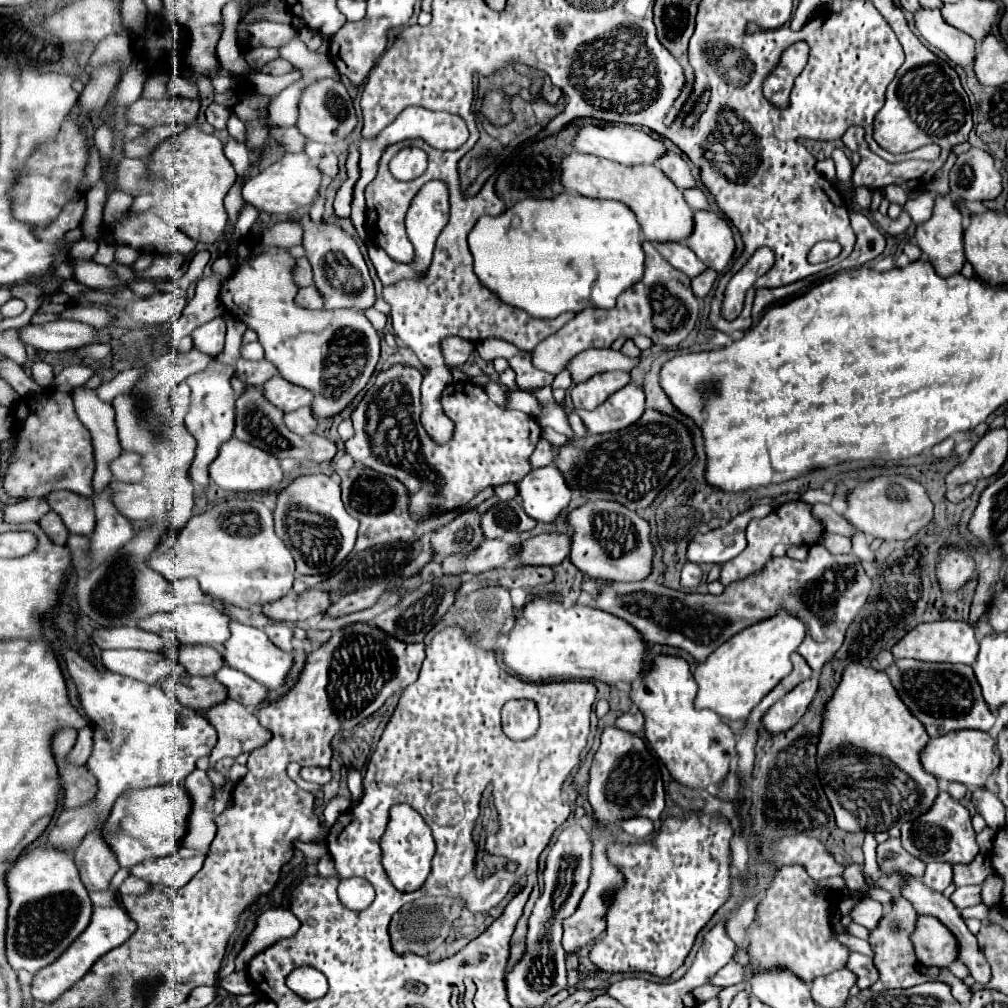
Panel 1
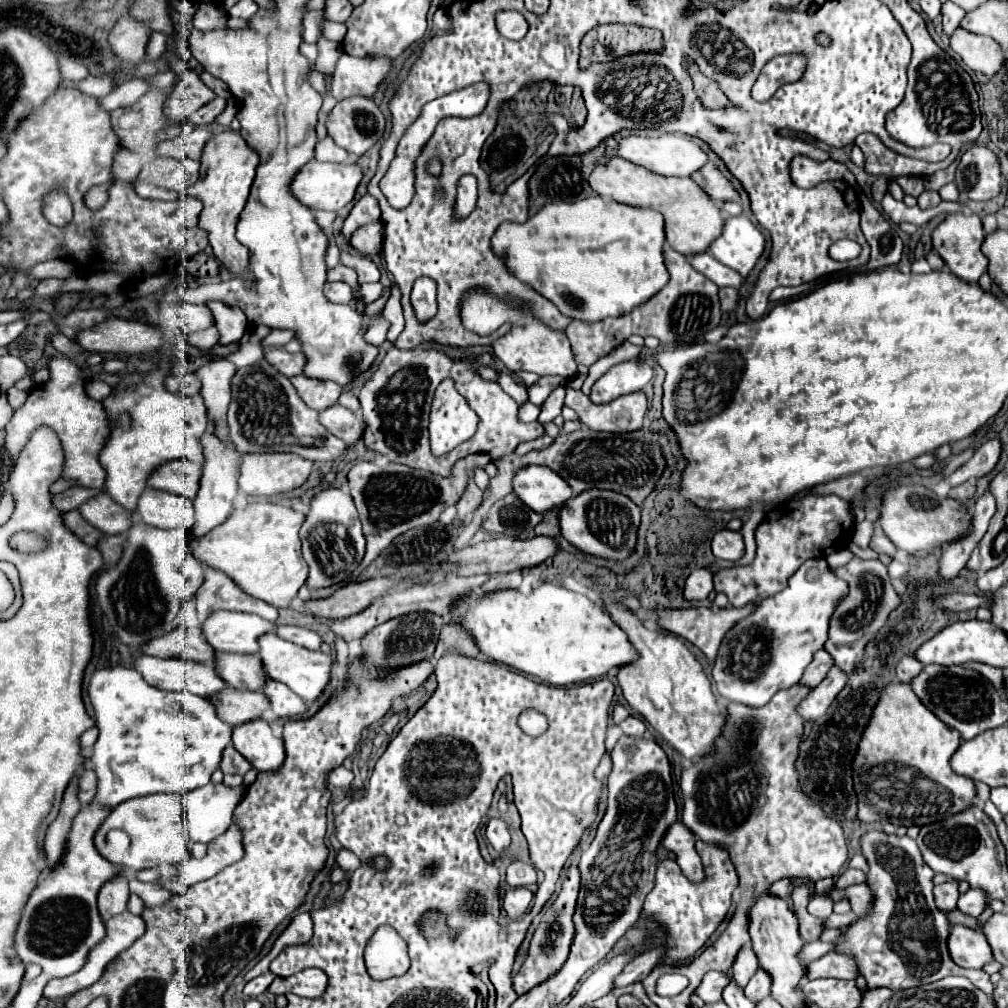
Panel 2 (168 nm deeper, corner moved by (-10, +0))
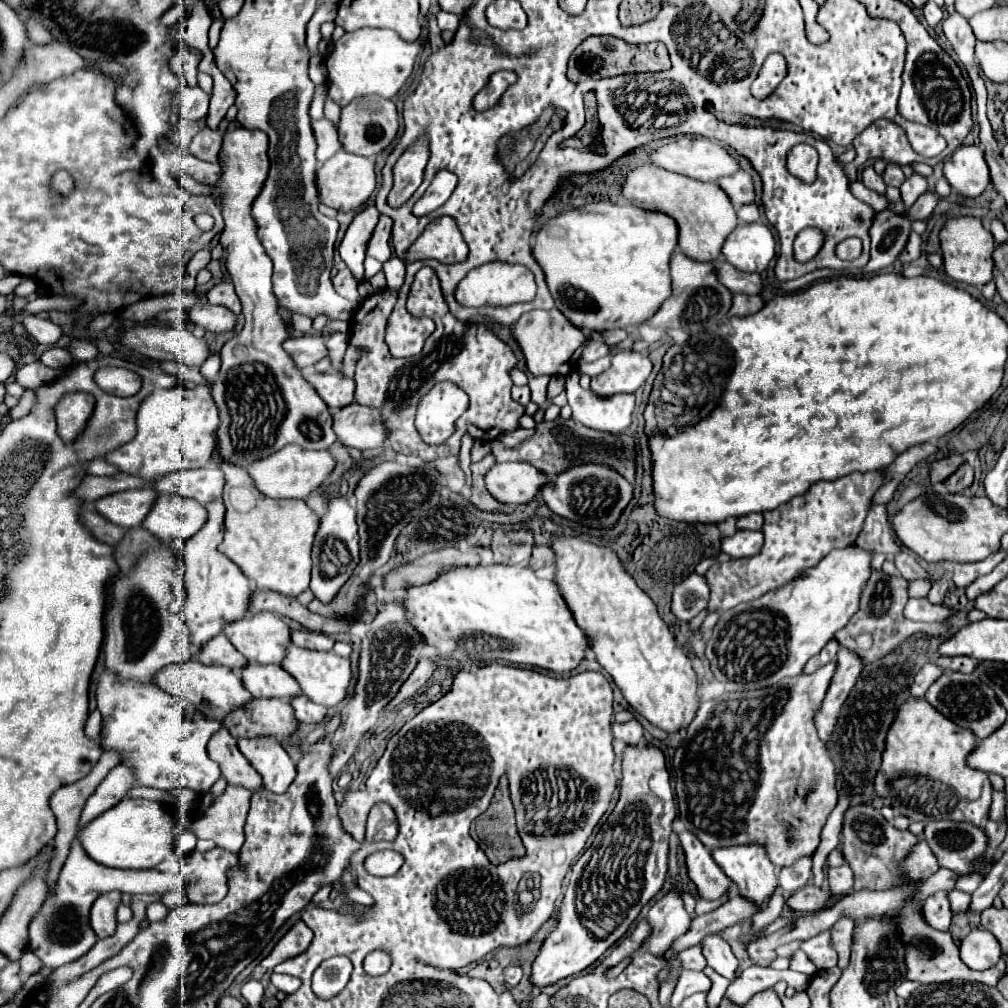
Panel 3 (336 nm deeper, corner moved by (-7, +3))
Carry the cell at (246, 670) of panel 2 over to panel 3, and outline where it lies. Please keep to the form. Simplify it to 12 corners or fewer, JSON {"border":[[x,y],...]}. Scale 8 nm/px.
{"border":[[249,662],[241,670],[255,698],[301,694],[297,680],[279,664]]}

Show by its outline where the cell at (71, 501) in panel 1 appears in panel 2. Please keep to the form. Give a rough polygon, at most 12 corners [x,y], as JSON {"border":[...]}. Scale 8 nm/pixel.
{"border":[[106,493],[78,511],[104,535],[126,533],[130,513]]}

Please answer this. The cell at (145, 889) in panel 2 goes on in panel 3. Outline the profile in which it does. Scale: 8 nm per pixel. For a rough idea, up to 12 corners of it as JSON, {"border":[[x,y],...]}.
{"border":[[161,902],[147,906],[147,920],[155,922],[167,916],[167,908]]}

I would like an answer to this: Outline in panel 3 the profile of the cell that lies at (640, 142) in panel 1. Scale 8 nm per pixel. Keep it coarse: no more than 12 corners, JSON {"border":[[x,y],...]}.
{"border":[[679,138],[653,152],[665,170],[717,182],[741,170],[723,144]]}

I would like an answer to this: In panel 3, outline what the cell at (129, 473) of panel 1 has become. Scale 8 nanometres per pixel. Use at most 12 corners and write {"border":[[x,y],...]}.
{"border":[[215,466],[167,474],[157,492],[219,500],[225,486]]}

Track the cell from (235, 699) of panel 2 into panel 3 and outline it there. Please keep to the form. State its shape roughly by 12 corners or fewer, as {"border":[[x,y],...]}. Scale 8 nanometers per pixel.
{"border":[[255,700],[225,718],[233,738],[297,732],[287,700]]}

